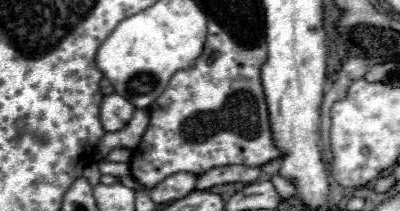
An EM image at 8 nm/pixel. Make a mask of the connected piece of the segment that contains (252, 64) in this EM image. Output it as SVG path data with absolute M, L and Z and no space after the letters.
M210 22L202 56L198 56L192 68L178 70L170 78L162 96L158 96L158 100L150 104L148 128L130 160L132 176L144 188L156 188L164 178L176 172L192 172L200 176L216 166L228 166L228 164L262 166L270 160L280 158L280 150L272 142L268 108L260 84L260 66L264 64L264 60L266 60L264 46L244 48L222 26Z

